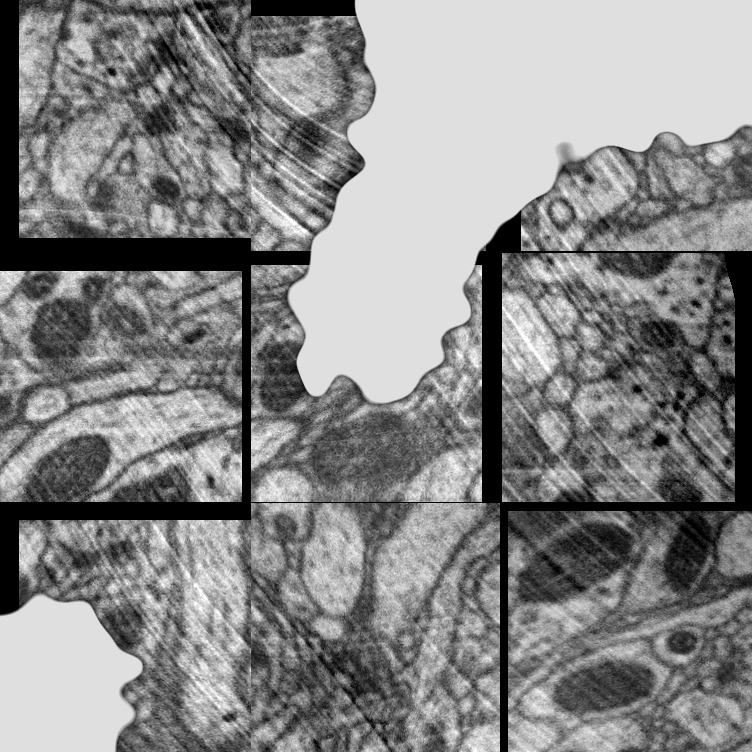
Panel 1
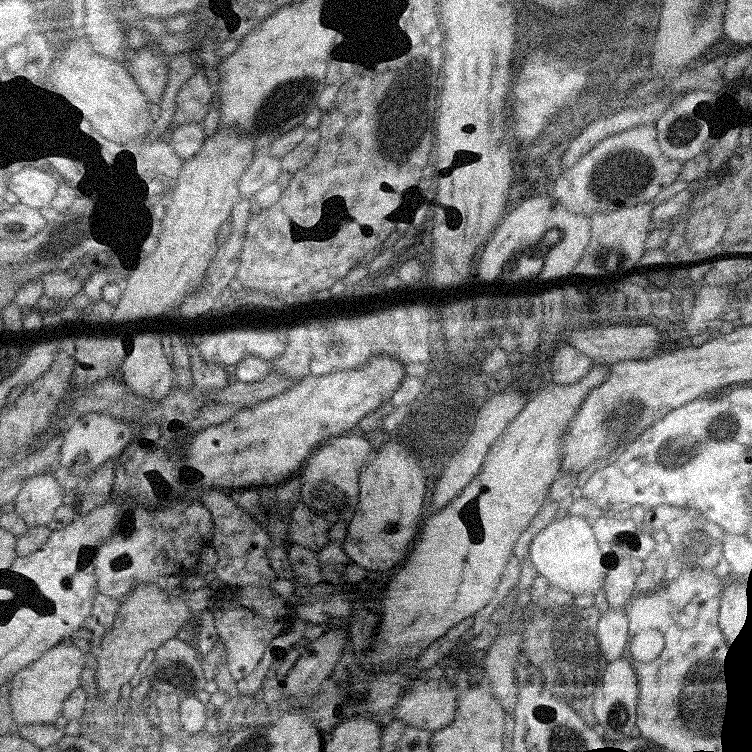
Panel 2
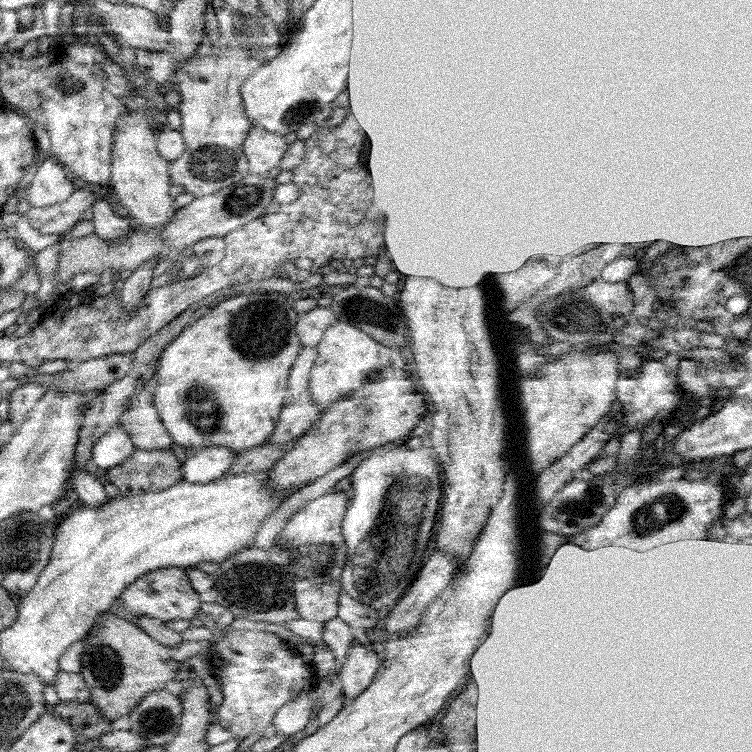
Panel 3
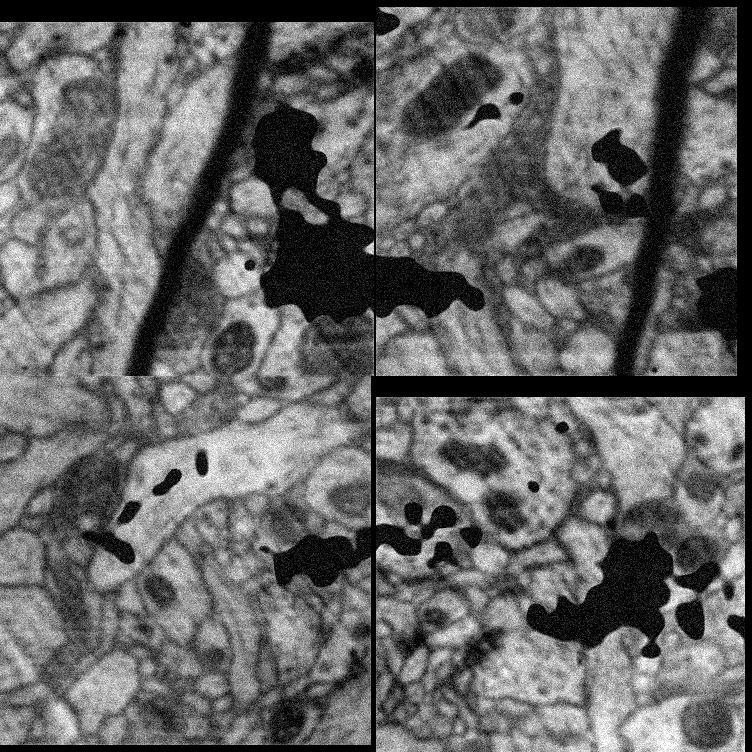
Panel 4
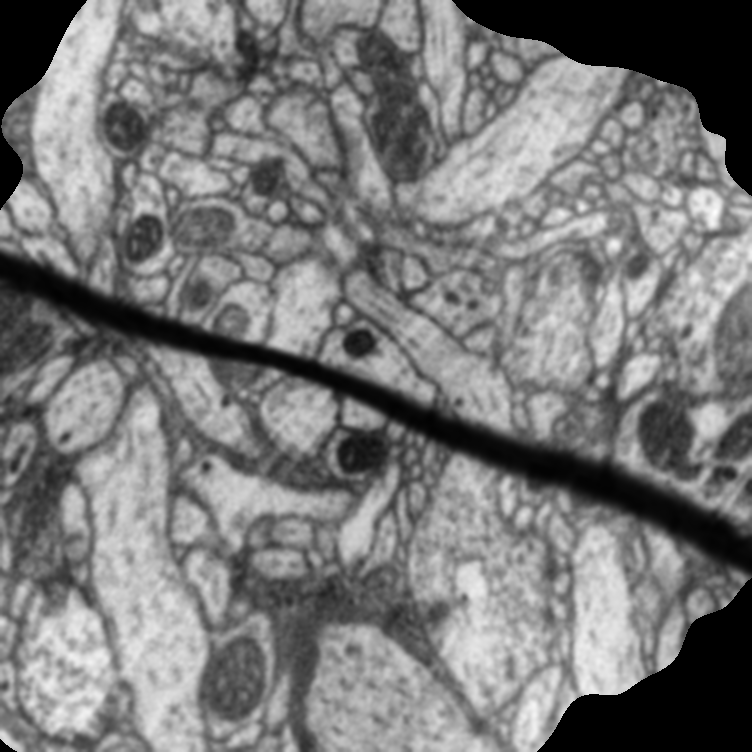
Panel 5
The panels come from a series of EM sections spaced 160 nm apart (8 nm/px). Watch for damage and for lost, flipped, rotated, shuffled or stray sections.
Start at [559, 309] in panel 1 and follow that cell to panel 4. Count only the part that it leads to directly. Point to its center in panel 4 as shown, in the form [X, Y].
[258, 197]

